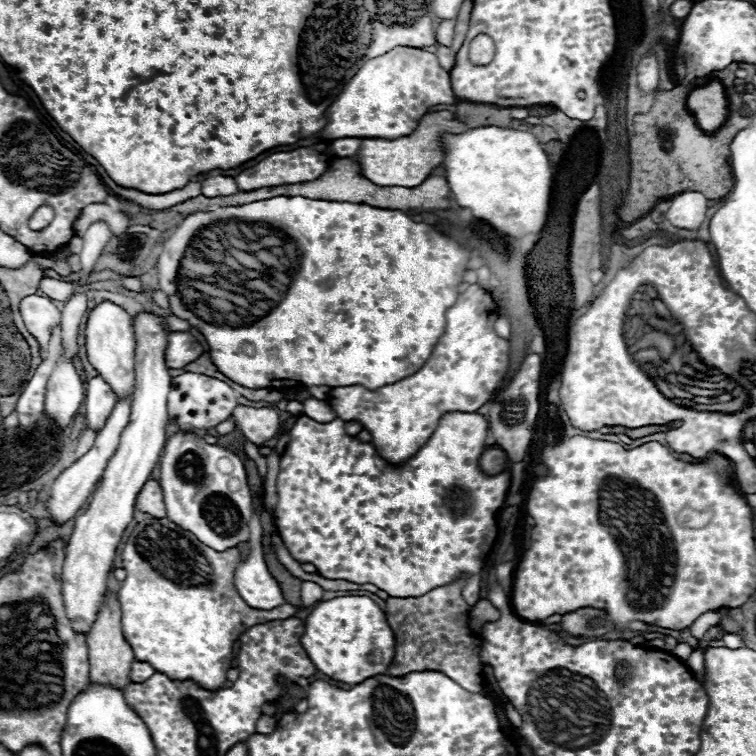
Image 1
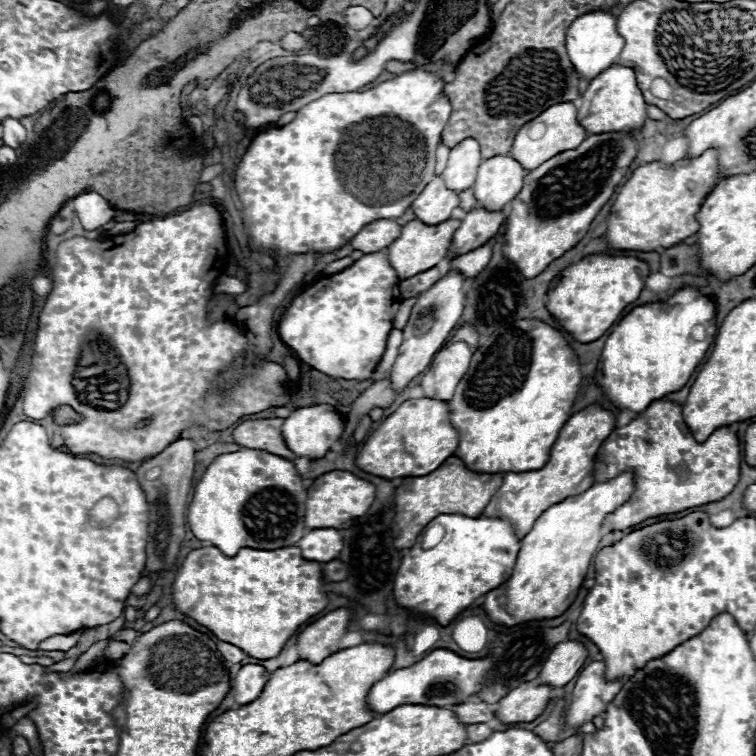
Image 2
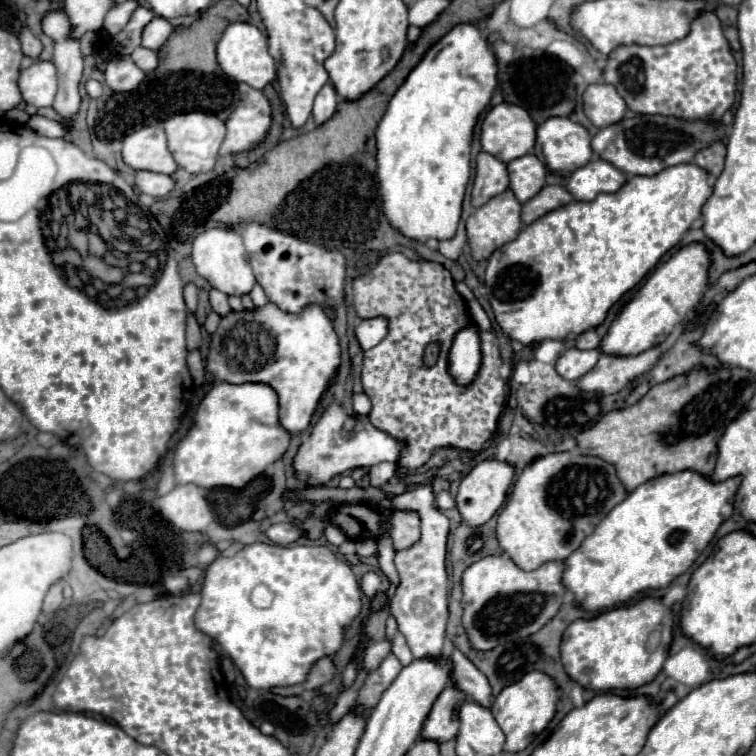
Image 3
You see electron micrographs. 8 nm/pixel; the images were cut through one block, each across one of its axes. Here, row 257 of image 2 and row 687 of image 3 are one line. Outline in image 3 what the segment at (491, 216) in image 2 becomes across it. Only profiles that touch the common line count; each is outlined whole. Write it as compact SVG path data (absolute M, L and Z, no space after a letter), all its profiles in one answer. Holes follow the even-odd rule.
M448 686L438 696L438 700L434 702L434 710L426 718L422 726L422 738L432 738L436 742L446 742L454 738L460 728L456 710L458 710L458 704L462 704L464 700L466 700L466 694L460 688Z

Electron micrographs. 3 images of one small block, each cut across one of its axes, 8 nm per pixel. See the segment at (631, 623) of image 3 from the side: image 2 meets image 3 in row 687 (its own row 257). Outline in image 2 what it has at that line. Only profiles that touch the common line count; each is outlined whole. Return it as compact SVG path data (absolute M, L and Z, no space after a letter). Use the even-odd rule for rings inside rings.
M608 250L606 252L596 252L596 254L584 256L582 260L570 264L566 270L562 270L556 276L556 280L552 282L550 292L548 292L546 308L560 322L560 328L564 332L568 332L574 340L578 340L578 342L594 342L620 318L622 310L640 296L648 276L650 276L648 264L644 260L640 260L640 258L636 258L636 256L616 256L614 252L608 252Z

